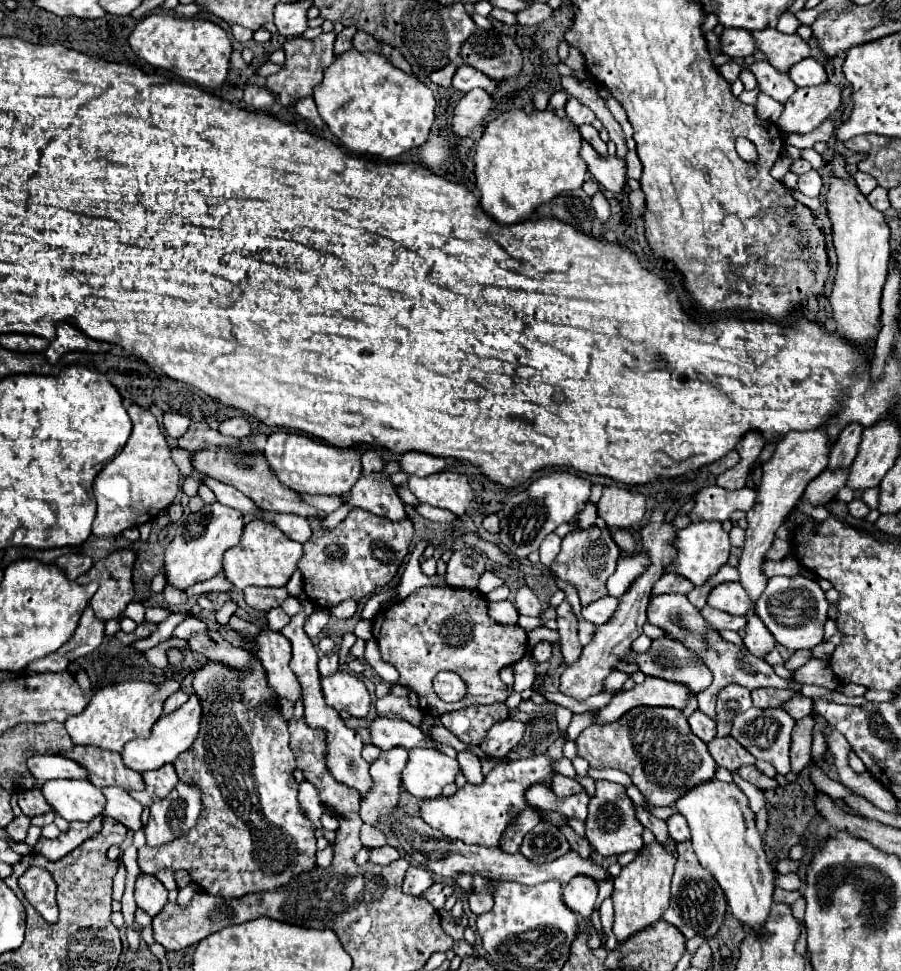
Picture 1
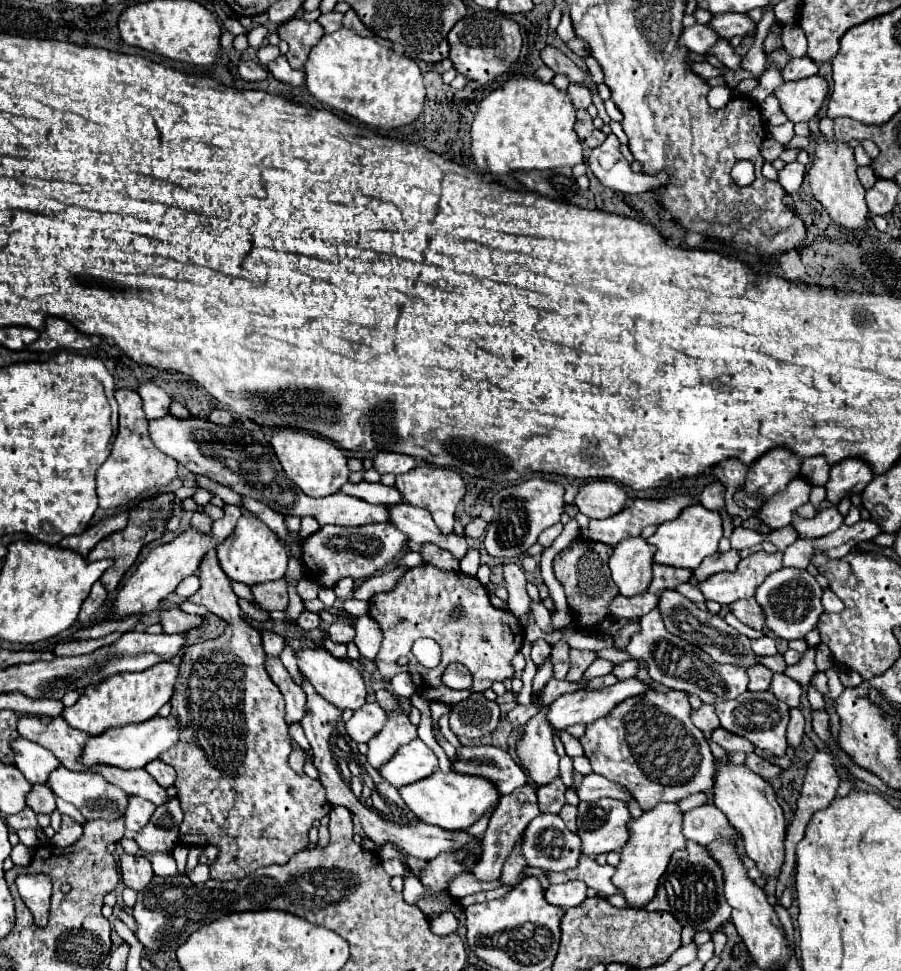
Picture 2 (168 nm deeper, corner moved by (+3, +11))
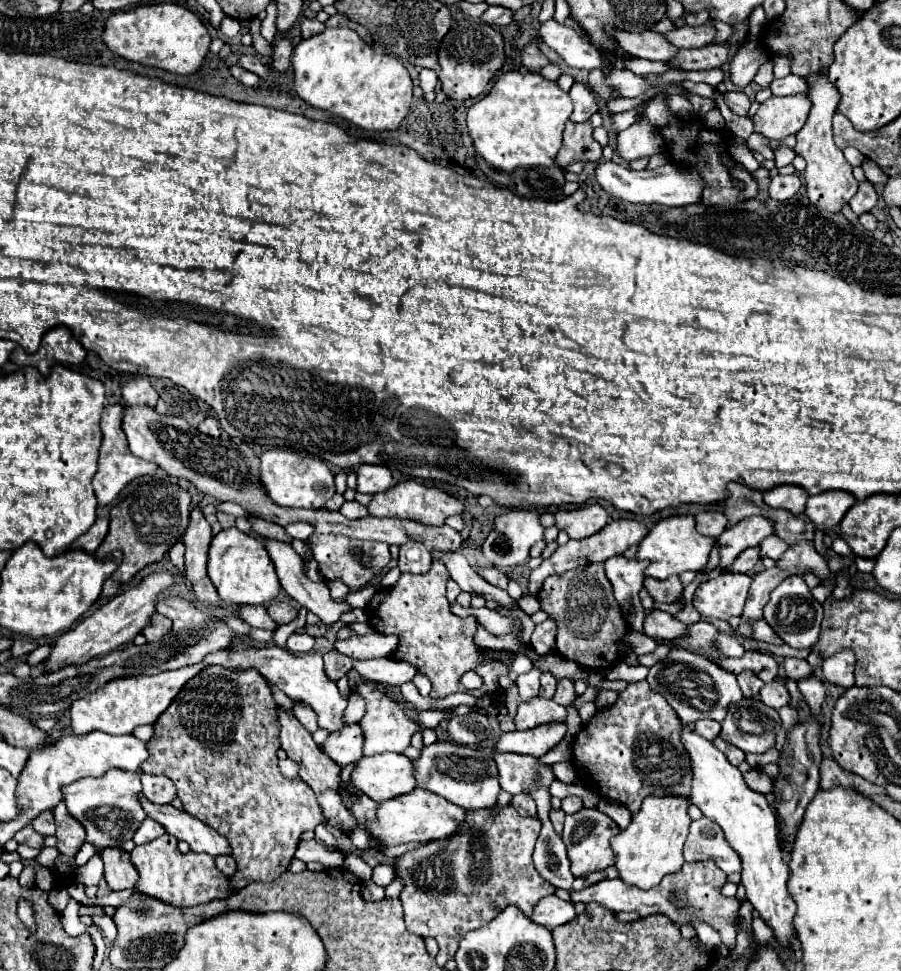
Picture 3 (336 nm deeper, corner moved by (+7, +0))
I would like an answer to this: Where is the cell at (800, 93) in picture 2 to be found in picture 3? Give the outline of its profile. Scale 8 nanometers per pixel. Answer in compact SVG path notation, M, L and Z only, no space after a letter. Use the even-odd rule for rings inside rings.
M804 93L788 97L770 97L752 115L754 131L776 141L788 135L796 135L804 127L810 107L812 103Z

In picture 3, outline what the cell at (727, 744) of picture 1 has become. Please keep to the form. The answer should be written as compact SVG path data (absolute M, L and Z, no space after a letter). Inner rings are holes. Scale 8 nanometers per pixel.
M716 737L712 743L714 743L714 747L716 747L716 749L720 749L720 751L726 755L726 759L728 759L732 765L740 765L740 763L744 761L744 757L746 757L746 755L744 755L744 751L740 751L738 747L734 747L734 745L730 745L730 743L722 741L720 737Z

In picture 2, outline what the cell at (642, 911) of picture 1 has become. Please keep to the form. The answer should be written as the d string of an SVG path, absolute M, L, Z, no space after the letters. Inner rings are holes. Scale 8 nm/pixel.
M660 802L640 818L632 818L628 822L630 838L622 848L620 864L616 868L616 874L612 876L614 886L626 896L628 906L642 908L656 896L658 880L664 874L670 856L674 854L674 850L682 850L686 846L686 838L682 834L682 816L684 812L678 808L678 804Z

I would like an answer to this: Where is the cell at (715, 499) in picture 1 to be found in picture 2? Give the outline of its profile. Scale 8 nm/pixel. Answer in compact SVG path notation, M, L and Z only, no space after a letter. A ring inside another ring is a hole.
M672 496L666 500L632 500L624 506L624 510L620 514L614 514L614 516L604 518L604 520L590 520L588 526L580 528L580 538L590 540L590 542L602 542L608 546L616 546L624 538L640 536L642 528L646 528L650 524L660 526L662 522L676 518L690 504L690 500L692 500L690 496Z

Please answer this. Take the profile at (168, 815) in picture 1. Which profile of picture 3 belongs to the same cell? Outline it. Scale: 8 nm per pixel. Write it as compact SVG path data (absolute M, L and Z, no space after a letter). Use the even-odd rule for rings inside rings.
M168 833L164 837L158 837L156 841L150 841L148 845L134 847L130 857L140 873L136 891L162 899L170 905L198 905L198 903L208 903L212 899L228 897L228 893L232 893L228 877L216 869L214 857L206 853L182 855L178 851L178 839Z

